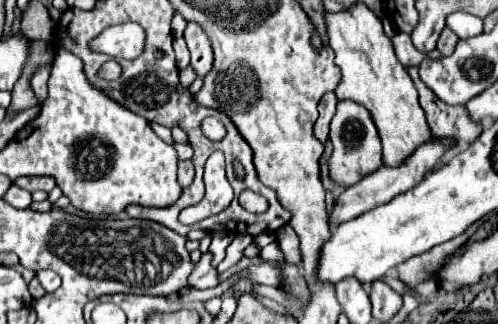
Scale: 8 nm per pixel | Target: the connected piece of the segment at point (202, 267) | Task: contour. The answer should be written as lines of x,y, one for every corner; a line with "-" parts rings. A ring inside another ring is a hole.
205,253
201,257
201,261
195,265
195,271
189,277
187,287
195,287
195,289
209,289
209,287
217,287
219,285
219,273
217,269
211,265
213,255

